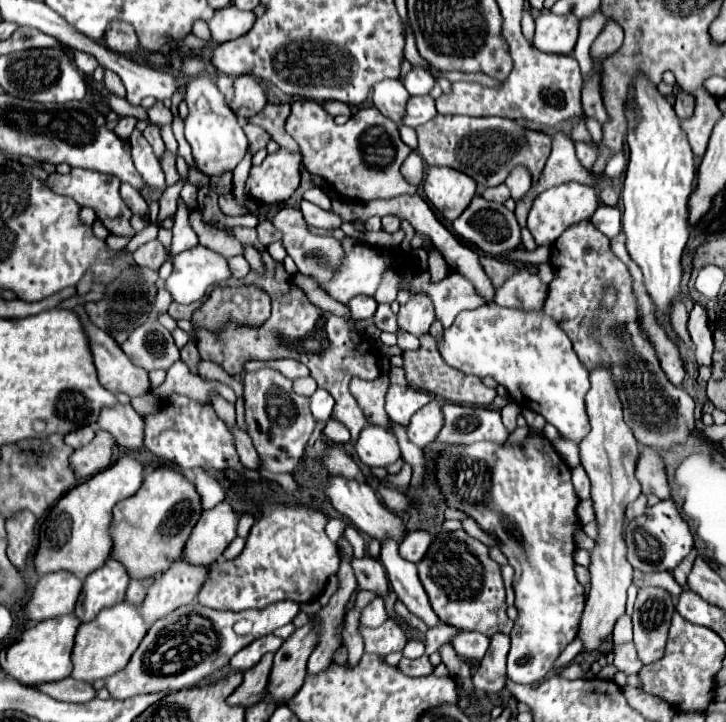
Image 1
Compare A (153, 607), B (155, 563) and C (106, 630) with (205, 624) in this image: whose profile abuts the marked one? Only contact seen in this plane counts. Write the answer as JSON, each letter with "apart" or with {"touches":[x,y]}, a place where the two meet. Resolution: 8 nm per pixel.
{"A":{"touches":[171,611]},"B":"apart","C":{"touches":[130,658]}}

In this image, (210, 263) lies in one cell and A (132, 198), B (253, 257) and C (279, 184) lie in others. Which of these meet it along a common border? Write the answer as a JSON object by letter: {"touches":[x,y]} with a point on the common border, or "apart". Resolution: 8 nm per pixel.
{"A":"apart","B":"apart","C":"apart"}

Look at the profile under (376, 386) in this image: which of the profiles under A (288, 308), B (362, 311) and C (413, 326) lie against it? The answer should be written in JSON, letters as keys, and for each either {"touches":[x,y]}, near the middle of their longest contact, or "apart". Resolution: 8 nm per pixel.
{"A":{"touches":[356,399]},"B":"apart","C":"apart"}

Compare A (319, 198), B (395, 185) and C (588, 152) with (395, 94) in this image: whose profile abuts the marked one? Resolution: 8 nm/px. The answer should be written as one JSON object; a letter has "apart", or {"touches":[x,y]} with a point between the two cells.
{"A":"apart","B":{"touches":[384,115]},"C":"apart"}

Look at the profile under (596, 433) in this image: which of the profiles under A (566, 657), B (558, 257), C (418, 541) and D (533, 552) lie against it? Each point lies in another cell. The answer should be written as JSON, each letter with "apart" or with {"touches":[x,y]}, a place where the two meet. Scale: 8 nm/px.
{"A":{"touches":[581,644]},"B":{"touches":[619,402]},"C":"apart","D":{"touches":[581,613]}}

